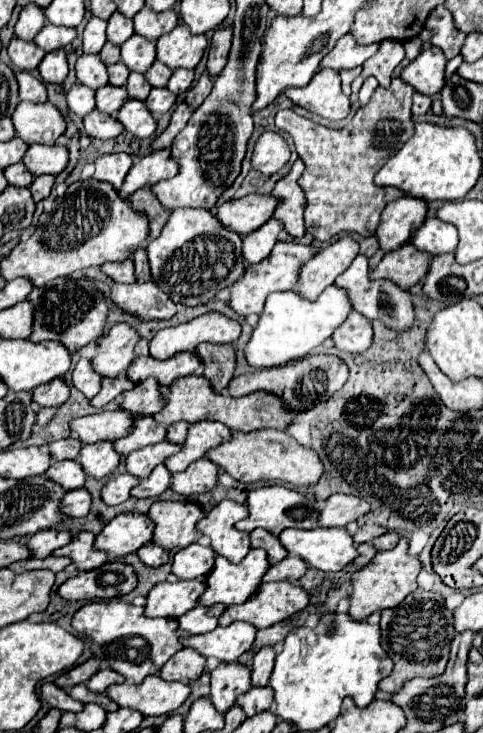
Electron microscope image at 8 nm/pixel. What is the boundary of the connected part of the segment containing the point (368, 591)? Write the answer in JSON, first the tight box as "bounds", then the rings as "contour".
{"bounds":[349,538,423,620],"contour":[[[401,538],[393,550],[377,552],[375,560],[353,574],[353,594],[351,594],[351,608],[349,616],[355,620],[365,620],[375,610],[383,608],[395,608],[407,594],[411,594],[417,588],[417,576],[421,572],[423,564],[409,556],[409,540]]]}

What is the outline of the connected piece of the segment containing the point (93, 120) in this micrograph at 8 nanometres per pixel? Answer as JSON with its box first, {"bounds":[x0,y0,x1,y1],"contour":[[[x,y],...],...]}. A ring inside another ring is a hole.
{"bounds":[83,110,123,140],"contour":[[[93,110],[91,114],[87,114],[83,118],[83,126],[85,126],[85,134],[91,138],[99,138],[99,140],[109,140],[121,134],[123,126],[109,114],[103,114],[99,110]]]}

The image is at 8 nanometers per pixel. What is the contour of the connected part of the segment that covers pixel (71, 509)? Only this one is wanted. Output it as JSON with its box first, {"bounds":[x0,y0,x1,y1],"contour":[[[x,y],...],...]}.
{"bounds":[63,488,91,516],"contour":[[[87,488],[67,492],[63,498],[63,512],[69,516],[87,516],[91,512],[91,492],[87,492]]]}

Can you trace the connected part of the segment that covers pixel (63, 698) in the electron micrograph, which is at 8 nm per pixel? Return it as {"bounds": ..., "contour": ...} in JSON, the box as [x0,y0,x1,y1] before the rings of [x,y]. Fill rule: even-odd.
{"bounds":[41,682,83,712],"contour":[[[45,682],[41,684],[41,698],[51,706],[51,708],[57,708],[61,712],[69,710],[69,712],[81,712],[83,710],[83,704],[73,700],[65,690],[61,690],[59,686],[55,686],[53,682]]]}

